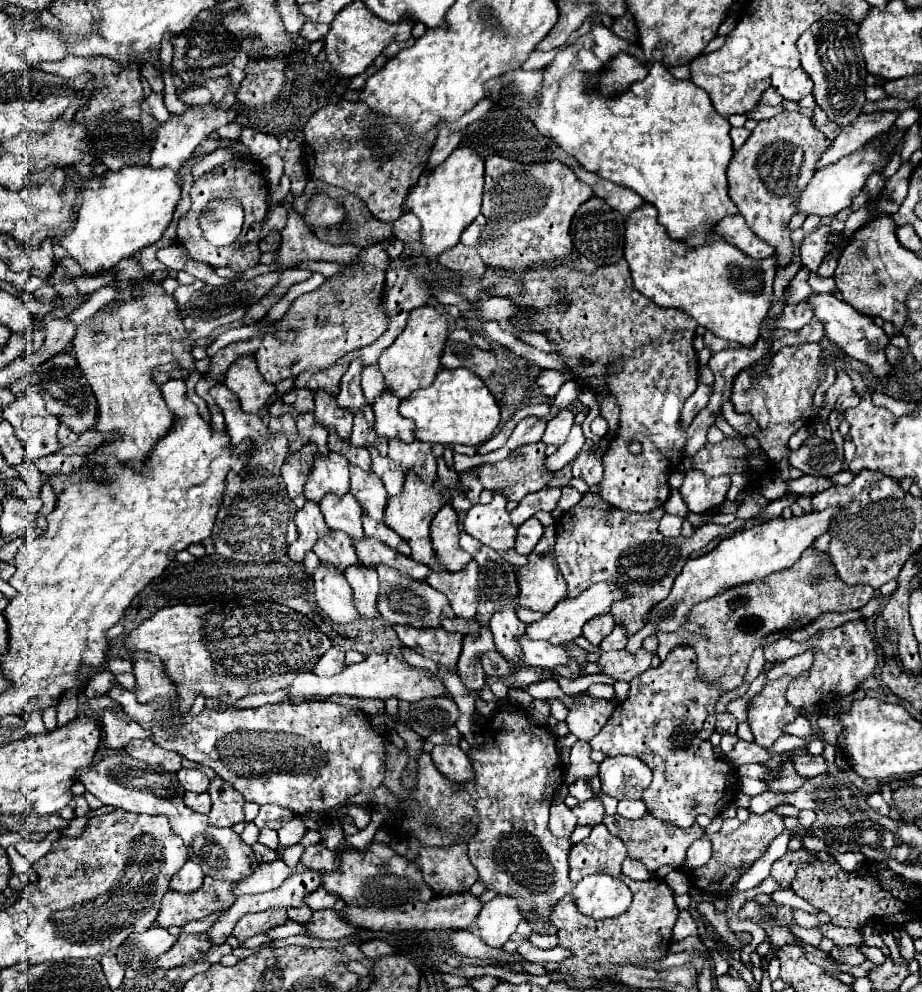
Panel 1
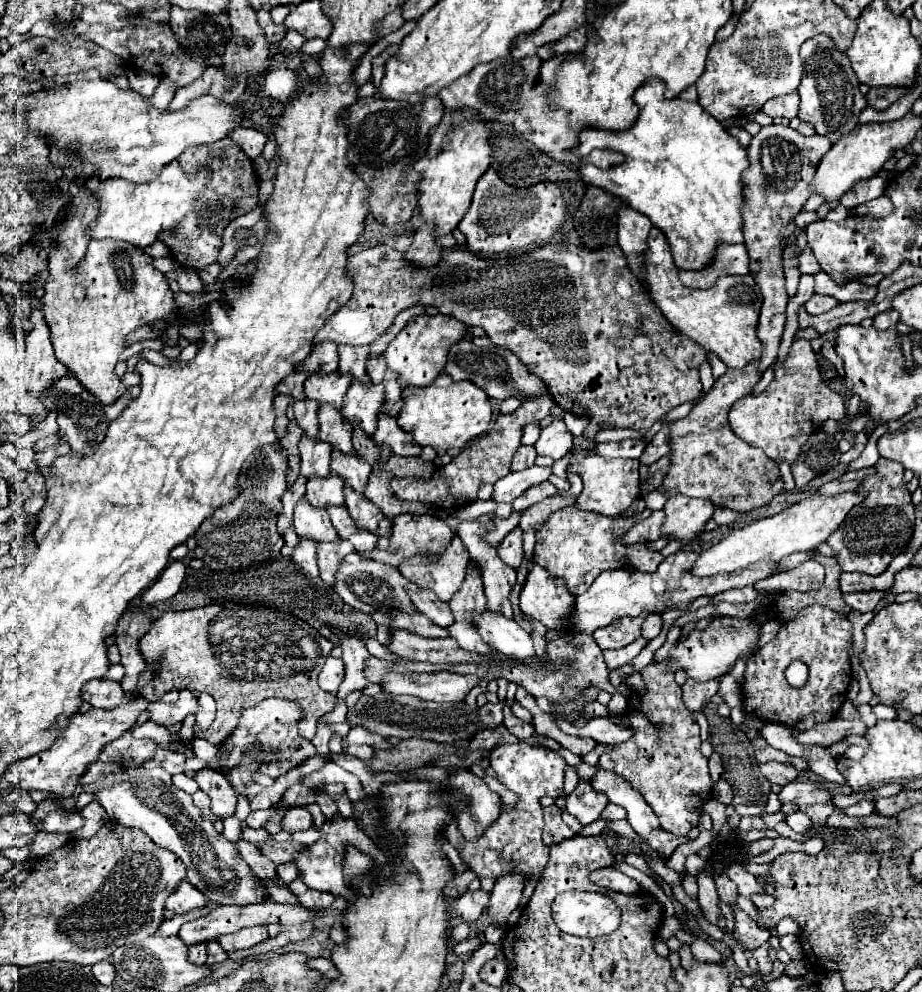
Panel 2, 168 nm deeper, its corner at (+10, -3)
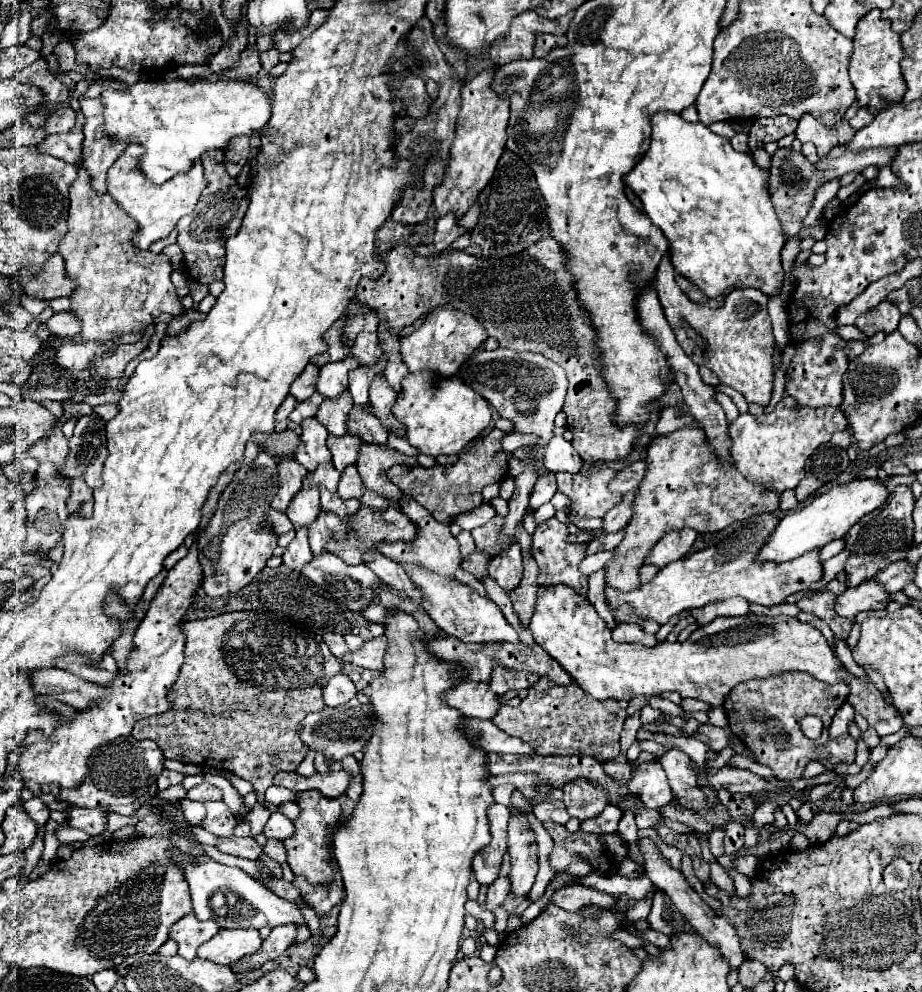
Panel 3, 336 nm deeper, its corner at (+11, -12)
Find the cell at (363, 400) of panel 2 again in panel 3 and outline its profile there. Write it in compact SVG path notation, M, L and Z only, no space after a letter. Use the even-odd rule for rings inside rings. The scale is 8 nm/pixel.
M376 362L370 370L362 370L362 366L360 366L360 368L356 368L356 370L350 372L348 392L350 392L350 396L352 396L352 400L354 400L356 406L368 406L370 404L370 400L368 400L370 384L384 370L384 366L386 366L384 362Z

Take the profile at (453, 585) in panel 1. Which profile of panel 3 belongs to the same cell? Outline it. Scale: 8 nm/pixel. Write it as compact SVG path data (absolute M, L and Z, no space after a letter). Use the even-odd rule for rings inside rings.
M402 498L402 506L400 506L402 512L406 512L406 516L418 524L420 532L418 532L418 538L410 544L404 544L404 542L380 542L378 544L378 550L398 562L398 564L418 564L418 566L424 566L426 570L430 572L436 572L436 574L442 574L444 578L454 578L456 576L456 570L460 568L462 564L462 554L460 554L460 544L458 540L450 534L450 528L448 526L442 526L440 522L434 522L434 518L430 516L430 512L426 508L422 508L418 502L414 502L412 498Z

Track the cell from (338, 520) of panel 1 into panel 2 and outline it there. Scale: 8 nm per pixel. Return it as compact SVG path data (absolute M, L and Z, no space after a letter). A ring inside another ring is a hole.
M329 473L327 477L311 477L307 481L307 495L311 505L327 507L327 505L343 505L343 479L337 473Z

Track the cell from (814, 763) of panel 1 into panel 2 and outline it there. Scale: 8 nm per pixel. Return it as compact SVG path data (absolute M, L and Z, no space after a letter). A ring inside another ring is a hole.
M769 761L769 763L763 763L759 765L759 771L763 773L763 777L769 781L769 783L777 783L777 785L785 785L787 781L795 781L799 771L795 767L787 767L783 763L777 763L777 761Z

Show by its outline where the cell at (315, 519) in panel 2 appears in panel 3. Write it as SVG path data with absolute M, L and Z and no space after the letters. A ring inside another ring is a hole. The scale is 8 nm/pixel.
M302 488L302 494L290 502L290 510L286 510L286 516L292 520L294 530L308 528L310 524L316 522L320 514L320 496L318 490L306 490Z

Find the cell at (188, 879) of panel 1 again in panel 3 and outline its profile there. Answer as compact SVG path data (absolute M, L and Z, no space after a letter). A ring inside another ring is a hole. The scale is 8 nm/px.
M186 914L170 928L170 938L178 942L178 954L182 958L194 960L200 944L208 942L214 934L218 934L218 924L214 920L198 920L194 914Z

